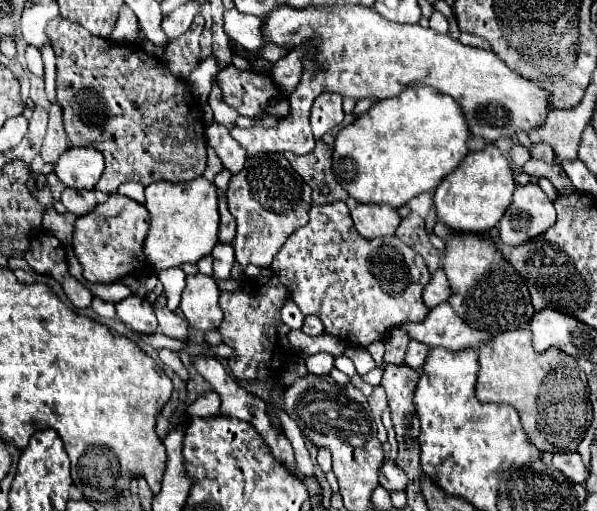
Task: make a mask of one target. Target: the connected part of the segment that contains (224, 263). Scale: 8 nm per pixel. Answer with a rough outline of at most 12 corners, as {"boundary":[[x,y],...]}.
{"boundary":[[233,247],[213,249],[213,279],[225,281],[233,269]]}

